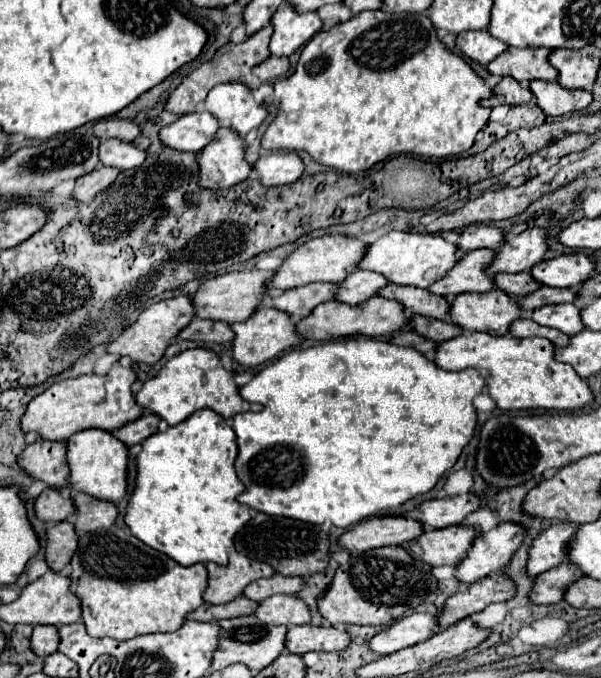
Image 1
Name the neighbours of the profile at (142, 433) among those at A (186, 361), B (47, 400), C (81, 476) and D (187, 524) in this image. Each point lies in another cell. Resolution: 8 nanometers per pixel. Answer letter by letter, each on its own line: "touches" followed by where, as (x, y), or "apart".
A: touches (153, 413)
B: touches (127, 422)
C: touches (117, 440)
D: touches (148, 437)

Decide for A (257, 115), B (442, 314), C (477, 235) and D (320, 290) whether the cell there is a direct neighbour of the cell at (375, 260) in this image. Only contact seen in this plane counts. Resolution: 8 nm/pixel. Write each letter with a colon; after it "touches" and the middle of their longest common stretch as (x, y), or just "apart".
A: apart
B: touches (406, 285)
C: touches (457, 250)
D: apart

